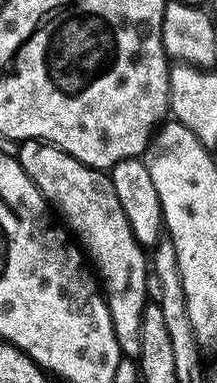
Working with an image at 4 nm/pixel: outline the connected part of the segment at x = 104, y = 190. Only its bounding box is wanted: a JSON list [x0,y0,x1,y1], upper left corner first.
[19,141,150,360]

